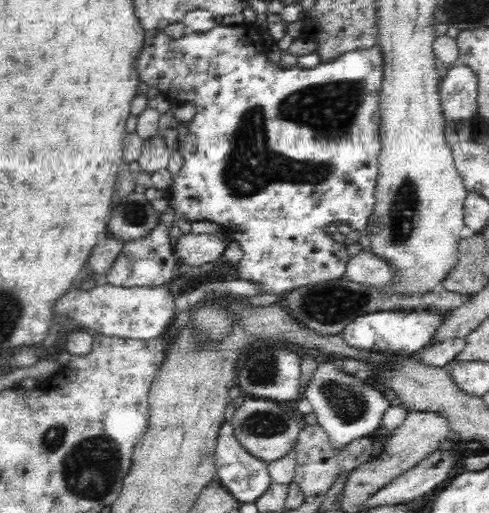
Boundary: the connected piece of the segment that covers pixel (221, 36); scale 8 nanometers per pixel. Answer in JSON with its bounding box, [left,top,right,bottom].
[106,21,383,293]

